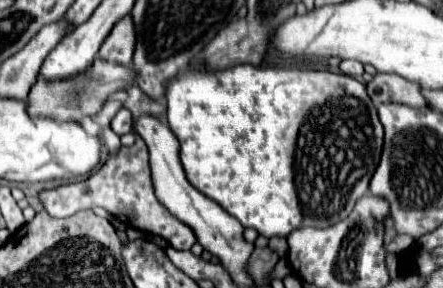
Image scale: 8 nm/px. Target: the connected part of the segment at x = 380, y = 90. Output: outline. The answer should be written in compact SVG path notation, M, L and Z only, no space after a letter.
M377 73L367 83L367 93L375 105L381 105L385 101L405 103L409 107L425 107L427 105L427 101L421 95L421 87L399 75Z

